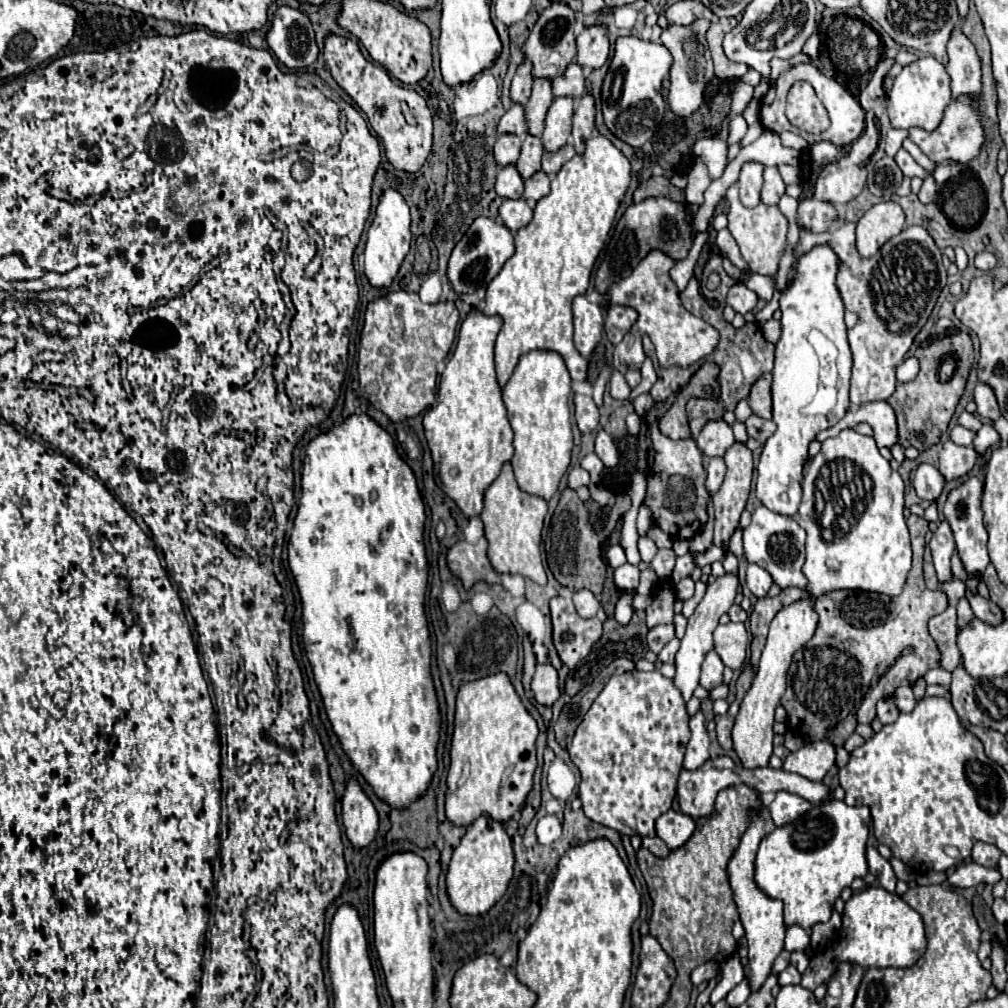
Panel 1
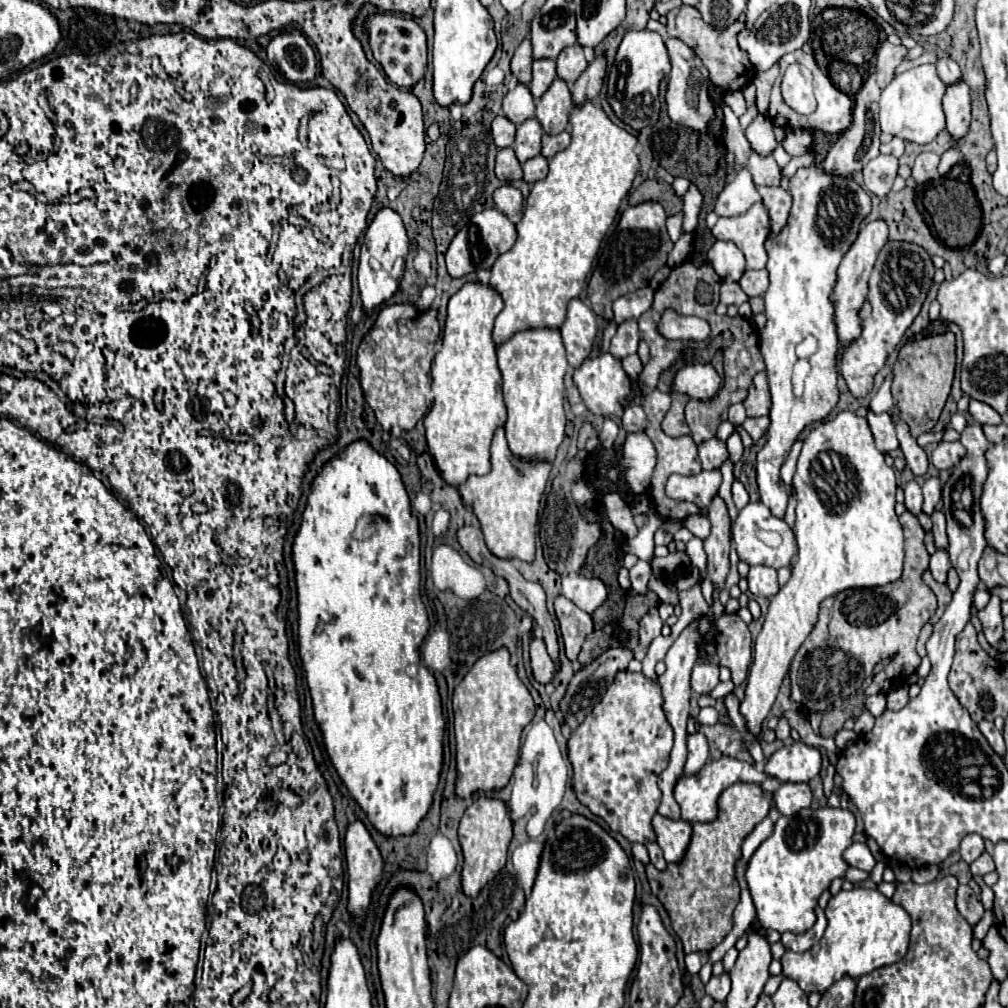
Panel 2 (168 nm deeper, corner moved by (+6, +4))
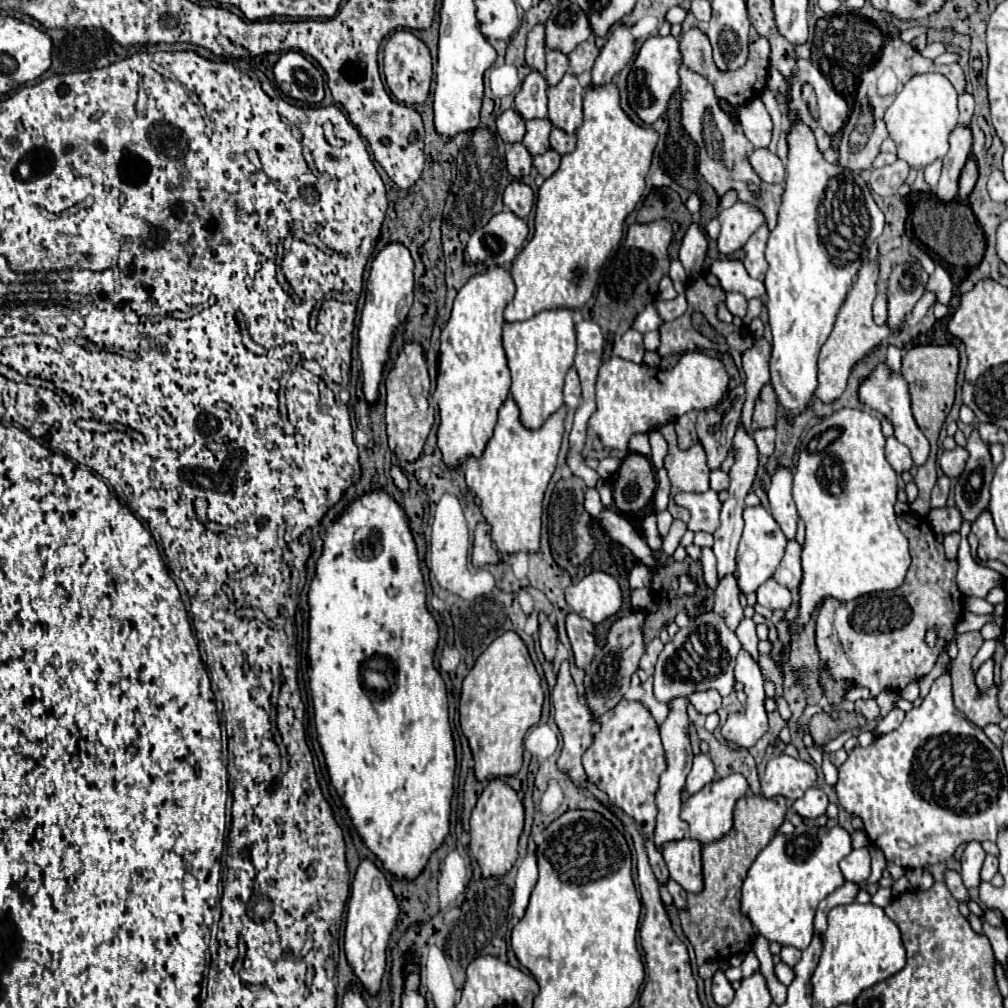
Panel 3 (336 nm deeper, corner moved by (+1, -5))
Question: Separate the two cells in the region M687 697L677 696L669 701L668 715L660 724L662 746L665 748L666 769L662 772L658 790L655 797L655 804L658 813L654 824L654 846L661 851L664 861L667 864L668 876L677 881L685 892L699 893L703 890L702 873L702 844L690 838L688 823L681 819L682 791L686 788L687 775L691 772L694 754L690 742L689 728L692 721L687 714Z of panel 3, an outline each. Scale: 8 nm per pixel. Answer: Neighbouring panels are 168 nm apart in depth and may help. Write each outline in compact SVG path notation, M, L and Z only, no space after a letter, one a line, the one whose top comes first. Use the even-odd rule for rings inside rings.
M677 696L677 698L672 698L669 701L668 715L660 724L661 741L666 755L666 769L665 772L662 772L655 797L658 813L655 817L653 842L654 846L659 849L672 840L690 838L688 823L683 821L680 816L683 804L682 791L683 788L686 788L687 775L691 772L694 759L689 737L689 728L693 725L687 714L687 705L689 704L687 697Z
M693 838L667 842L659 849L667 864L668 876L677 881L685 892L703 890L702 844Z

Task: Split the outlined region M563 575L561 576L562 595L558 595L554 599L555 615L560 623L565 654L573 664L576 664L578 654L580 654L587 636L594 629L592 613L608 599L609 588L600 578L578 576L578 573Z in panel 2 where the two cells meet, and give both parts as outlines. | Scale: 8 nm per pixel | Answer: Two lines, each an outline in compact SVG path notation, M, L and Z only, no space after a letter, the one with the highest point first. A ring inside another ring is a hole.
M563 574L561 576L562 595L571 600L580 610L591 614L608 599L609 588L596 577Z
M561 595L554 599L554 608L560 623L565 654L573 664L576 664L587 636L594 629L592 615L580 610L571 600Z

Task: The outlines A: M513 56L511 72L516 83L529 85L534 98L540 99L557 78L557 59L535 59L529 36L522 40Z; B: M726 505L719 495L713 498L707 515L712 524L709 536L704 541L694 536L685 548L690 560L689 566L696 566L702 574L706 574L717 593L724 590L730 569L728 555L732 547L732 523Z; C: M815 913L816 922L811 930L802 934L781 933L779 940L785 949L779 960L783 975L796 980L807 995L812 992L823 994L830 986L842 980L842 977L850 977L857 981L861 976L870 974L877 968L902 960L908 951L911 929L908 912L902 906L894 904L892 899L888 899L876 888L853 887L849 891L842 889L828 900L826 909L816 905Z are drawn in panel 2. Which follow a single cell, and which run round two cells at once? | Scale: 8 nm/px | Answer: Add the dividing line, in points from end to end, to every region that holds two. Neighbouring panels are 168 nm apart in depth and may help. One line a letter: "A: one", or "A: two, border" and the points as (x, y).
A: two, border (535, 59), (532, 62), (532, 77), (529, 84)
B: two, border (703, 541), (702, 547), (706, 555), (706, 570), (704, 573)
C: two, border (824, 909), (827, 923), (819, 939), (804, 951), (797, 952), (789, 949), (785, 951)

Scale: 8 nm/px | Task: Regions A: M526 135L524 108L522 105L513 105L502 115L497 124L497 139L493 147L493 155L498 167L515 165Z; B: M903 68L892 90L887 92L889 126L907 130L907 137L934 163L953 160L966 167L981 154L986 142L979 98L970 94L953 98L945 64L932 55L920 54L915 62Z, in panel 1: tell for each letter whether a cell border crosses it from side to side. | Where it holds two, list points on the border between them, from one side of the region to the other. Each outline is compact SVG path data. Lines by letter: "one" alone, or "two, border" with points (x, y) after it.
A: two, border (497, 135), (514, 133), (522, 139)
B: two, border (953, 98), (945, 106), (937, 125), (931, 130), (917, 125), (911, 125), (906, 129)

